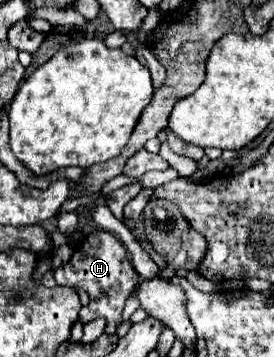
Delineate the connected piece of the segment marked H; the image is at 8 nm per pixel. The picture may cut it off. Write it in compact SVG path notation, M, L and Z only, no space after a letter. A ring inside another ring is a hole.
M96 229L86 239L82 239L80 245L76 247L72 259L66 265L58 267L54 277L56 277L58 285L60 283L76 285L90 295L90 305L80 309L80 321L94 321L94 319L102 317L108 321L106 333L110 333L110 335L122 323L124 301L128 299L128 295L136 289L136 285L140 281L138 271L132 267L132 263L128 259L126 247L120 243L120 239L116 239L114 235L110 235L104 229Z

